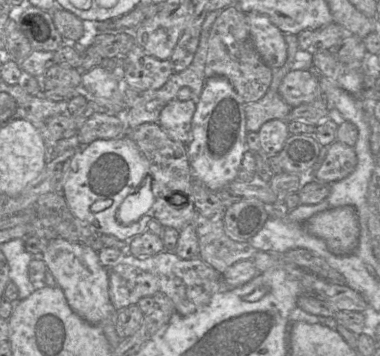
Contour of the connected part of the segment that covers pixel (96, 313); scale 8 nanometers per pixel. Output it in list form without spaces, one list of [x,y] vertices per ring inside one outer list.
[[[53,239],[46,242],[42,255],[47,268],[63,290],[69,306],[76,314],[94,325],[100,325],[104,320],[117,314],[118,311],[110,298],[108,269],[101,265],[98,252],[90,247],[64,239]]]

